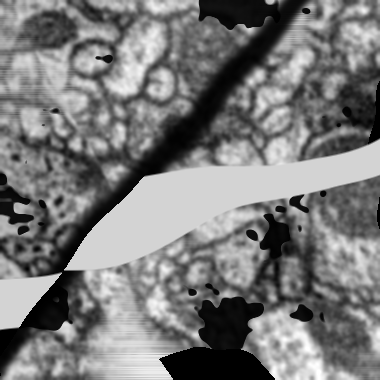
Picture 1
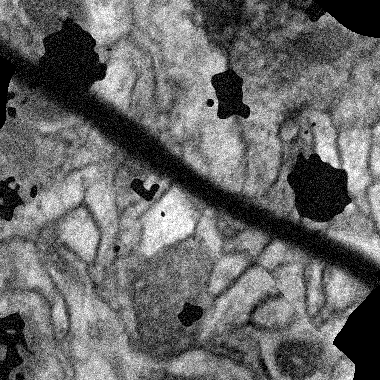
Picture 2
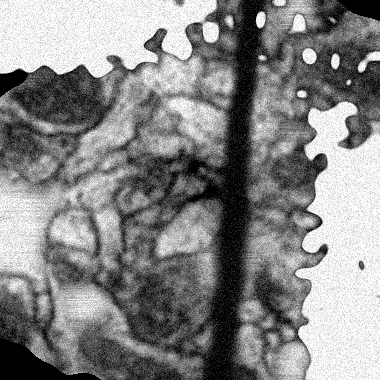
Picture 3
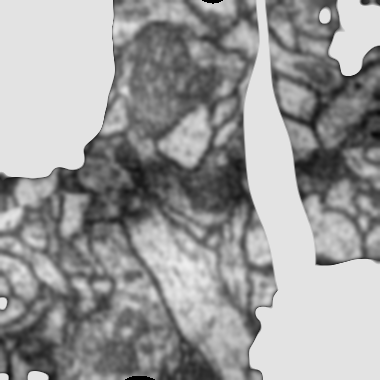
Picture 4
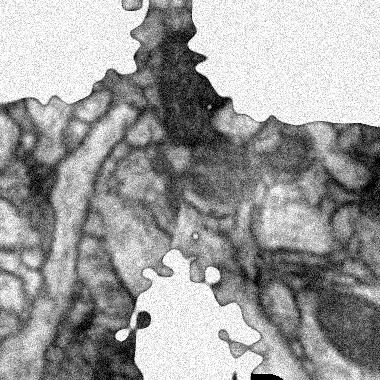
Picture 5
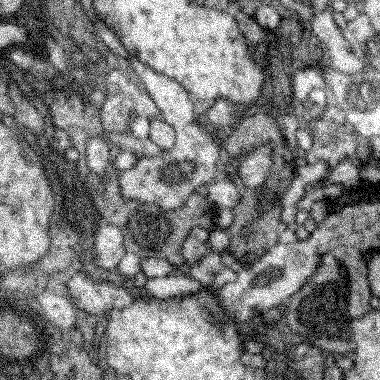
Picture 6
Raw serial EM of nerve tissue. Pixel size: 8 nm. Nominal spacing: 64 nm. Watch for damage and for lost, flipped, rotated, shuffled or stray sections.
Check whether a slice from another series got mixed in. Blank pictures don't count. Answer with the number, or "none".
6

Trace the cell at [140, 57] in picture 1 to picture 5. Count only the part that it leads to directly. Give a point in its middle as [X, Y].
[13, 379]

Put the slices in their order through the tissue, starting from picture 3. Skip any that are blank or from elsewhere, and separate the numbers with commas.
3, 1, 2, 4, 5

